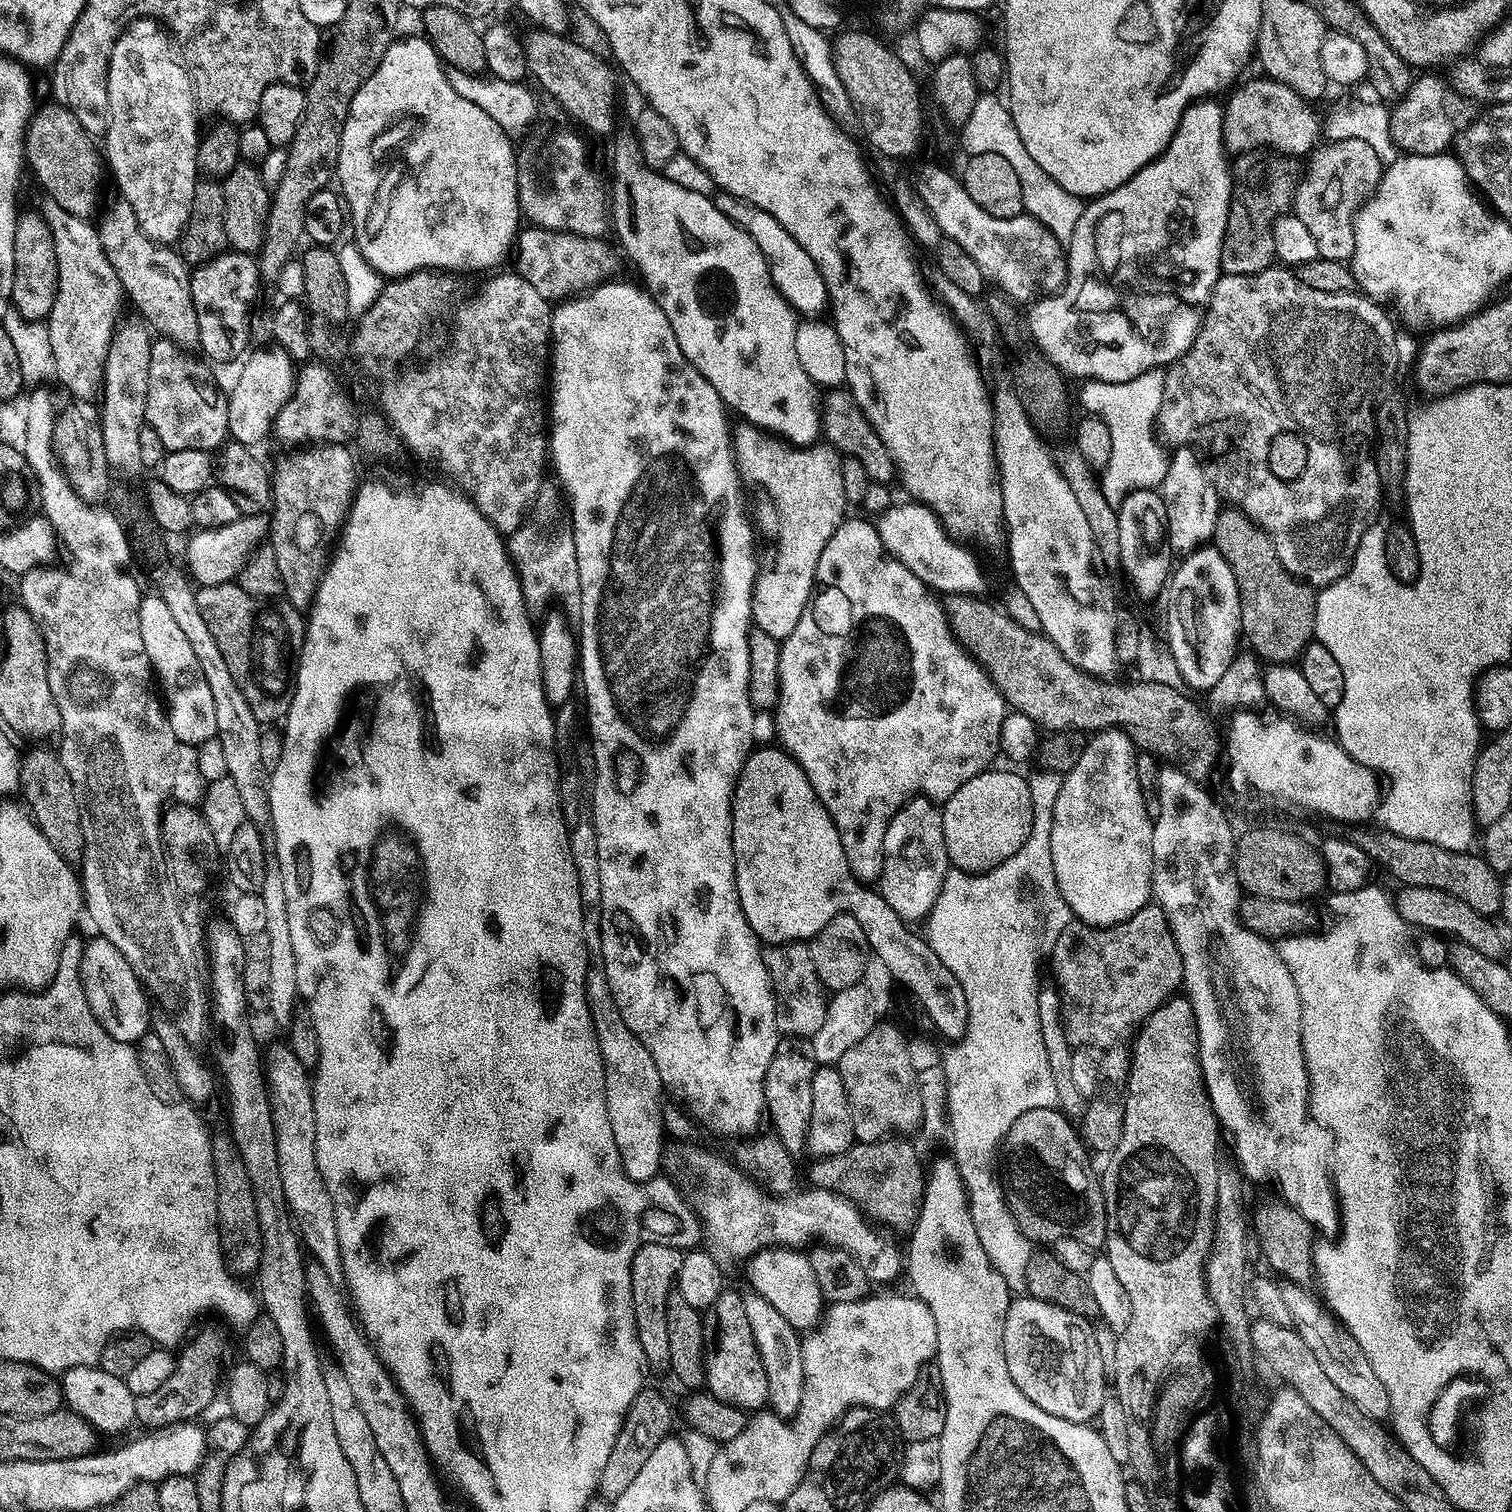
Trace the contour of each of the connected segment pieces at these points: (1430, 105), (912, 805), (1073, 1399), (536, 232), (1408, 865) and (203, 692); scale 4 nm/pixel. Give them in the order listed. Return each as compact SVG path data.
M1420 74L1415 77L1410 90L1391 109L1389 122L1392 143L1404 154L1414 156L1438 156L1453 147L1458 133L1470 123L1469 101L1455 88L1444 84L1436 74Z
M913 796L892 815L884 835L884 865L878 881L880 896L906 922L923 921L931 914L949 869L941 809L927 796Z
M1027 1294L1021 1296L1021 1300L1013 1299L1009 1303L1008 1313L1004 1319L1004 1353L1006 1354L1008 1373L1010 1378L1014 1380L1014 1386L1018 1386L1018 1390L1022 1390L1022 1394L1026 1394L1026 1398L1030 1398L1030 1402L1034 1402L1034 1406L1046 1410L1046 1414L1054 1414L1054 1418L1066 1418L1066 1422L1074 1422L1075 1424L1088 1424L1095 1421L1099 1417L1100 1408L1106 1402L1106 1395L1104 1396L1104 1372L1106 1376L1106 1365L1102 1362L1102 1354L1098 1350L1098 1342L1096 1341L1093 1325L1088 1325L1091 1324L1089 1317L1079 1316L1062 1306L1039 1300Z
M528 226L519 233L514 245L514 268L519 276L534 286L534 290L538 290L538 294L542 294L542 298L560 302L590 292L615 277L612 275L619 270L622 256L606 241L594 236L576 236L572 232L552 232L549 228Z
M1368 826L1361 827L1351 833L1350 839L1380 864L1401 885L1430 886L1434 890L1442 890L1446 894L1454 894L1454 898L1462 898L1470 910L1478 910L1478 914L1489 918L1500 912L1500 903L1504 893L1501 877L1484 861L1483 855L1472 856L1471 851L1455 852L1446 850L1437 844L1431 844L1414 836L1399 836L1387 830L1371 832Z
M145 595L141 599L138 626L142 634L142 646L146 646L148 661L162 689L168 721L177 741L199 746L215 737L218 717L214 714L214 694L210 694L210 686L202 674L202 666L198 666L198 658L194 658L194 649L186 634L182 634L178 621L170 614L170 606L166 606L160 595Z

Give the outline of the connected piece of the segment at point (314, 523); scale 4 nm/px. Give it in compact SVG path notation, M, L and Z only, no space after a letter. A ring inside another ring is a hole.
M327 442L293 452L296 453L286 457L271 473L270 543L278 561L278 570L282 573L282 586L287 603L298 609L308 610L311 609L312 599L316 596L316 587L320 585L324 570L328 567L330 549L339 537L345 520L349 519L351 512L348 511L352 508L352 499L355 496L357 499L358 496L358 484L356 488L357 457L351 447Z

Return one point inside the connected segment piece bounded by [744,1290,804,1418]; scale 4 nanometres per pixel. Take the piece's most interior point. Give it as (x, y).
(779, 1343)

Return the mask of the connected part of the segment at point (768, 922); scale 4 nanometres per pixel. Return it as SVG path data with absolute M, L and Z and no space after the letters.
M773 746L773 748L757 747L744 762L744 769L740 772L736 780L736 794L732 798L732 849L734 850L734 862L736 863L736 889L738 898L742 906L742 912L746 914L746 922L750 922L750 930L754 930L756 939L765 945L770 944L795 944L797 942L811 941L812 937L817 936L839 912L848 912L854 908L854 904L860 900L860 891L865 887L861 881L856 879L856 875L850 870L850 866L844 857L842 850L842 838L840 831L837 830L836 824L830 818L826 806L814 794L814 786L810 786L810 778L798 766L798 762L789 756L783 748Z

